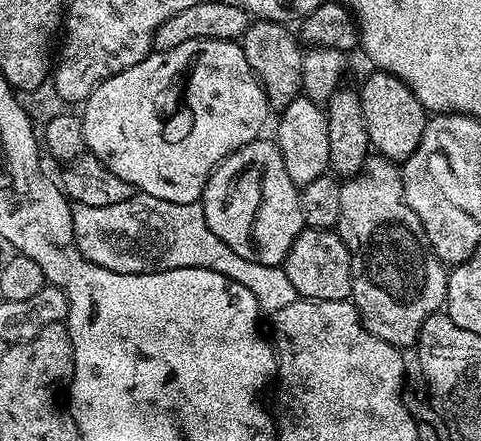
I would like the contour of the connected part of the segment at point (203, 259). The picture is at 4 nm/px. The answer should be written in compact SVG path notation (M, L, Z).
M135 192L121 204L108 208L75 205L72 209L74 239L82 255L100 268L121 274L155 274L176 268L204 268L220 272L220 276L236 280L256 296L256 304L263 315L272 316L280 308L299 301L292 280L288 280L282 266L265 266L244 260L208 228L204 212L198 202L172 204L156 196Z

